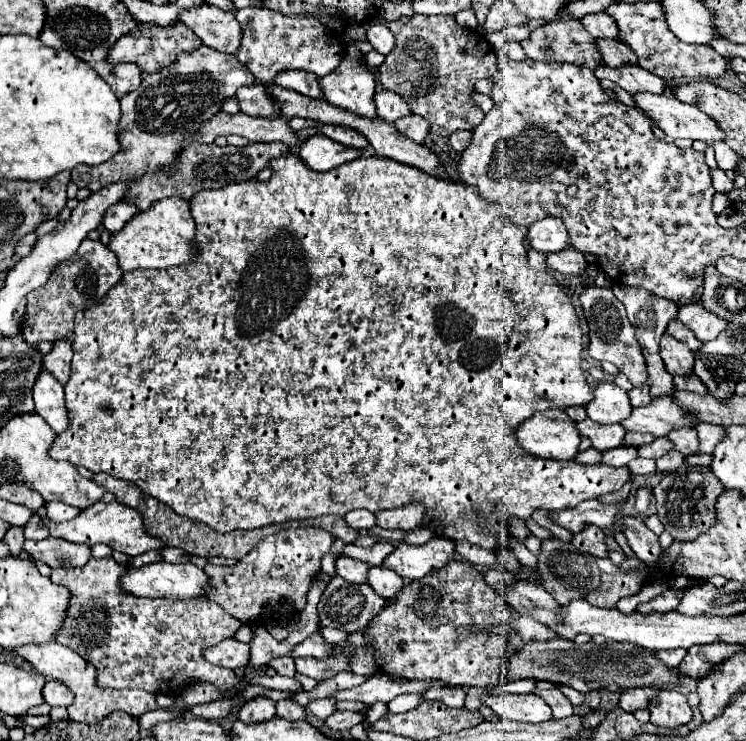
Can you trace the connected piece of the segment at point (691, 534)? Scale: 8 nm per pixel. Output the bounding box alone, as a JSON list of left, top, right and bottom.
[654,465,722,541]

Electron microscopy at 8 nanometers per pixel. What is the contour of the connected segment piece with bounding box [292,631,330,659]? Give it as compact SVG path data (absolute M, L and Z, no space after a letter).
M316 631L314 635L310 635L310 639L306 639L304 643L300 643L292 657L316 657L316 659L324 659L328 655L328 643L324 641L324 637L320 635L320 631Z

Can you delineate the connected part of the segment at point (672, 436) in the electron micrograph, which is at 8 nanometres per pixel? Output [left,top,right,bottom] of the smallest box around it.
[666,429,698,457]

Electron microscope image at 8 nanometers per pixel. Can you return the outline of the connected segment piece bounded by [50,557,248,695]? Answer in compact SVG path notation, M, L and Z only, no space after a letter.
M108 557L108 559L95 559L91 558L84 567L78 567L78 569L52 569L52 575L50 579L58 585L64 585L66 589L70 589L72 597L70 597L70 605L68 605L68 611L66 611L66 621L62 621L62 629L58 629L58 637L56 641L74 649L76 653L80 653L80 657L84 657L86 661L90 661L90 665L96 667L96 685L98 687L104 687L104 689L122 689L122 687L128 687L128 689L144 689L148 693L172 693L178 689L174 677L186 677L186 687L192 685L192 683L212 683L214 687L218 687L222 693L230 691L232 687L236 691L242 691L244 687L248 687L248 681L246 679L240 679L234 671L230 669L224 669L224 667L216 667L216 665L210 665L206 659L204 659L204 649L210 647L210 645L216 645L220 643L222 639L228 639L228 637L234 637L234 633L242 627L242 623L232 617L230 613L226 613L218 603L214 601L208 601L208 599L190 599L190 601L170 601L170 599L150 599L150 601L144 601L144 599L138 599L134 597L132 593L124 593L124 589L121 587L120 579L122 575L126 572L126 566L117 563L113 557Z

